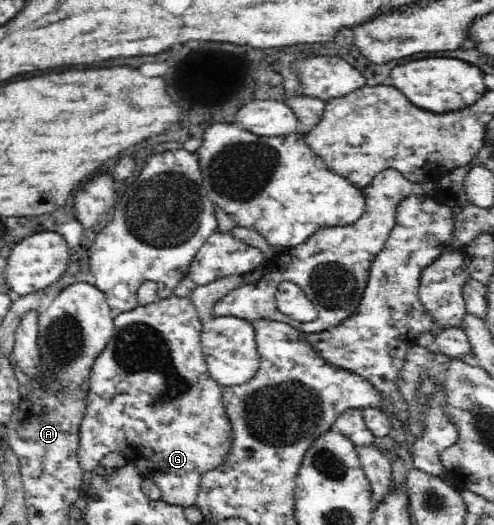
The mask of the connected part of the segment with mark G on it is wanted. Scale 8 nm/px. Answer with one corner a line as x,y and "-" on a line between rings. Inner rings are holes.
175,294
158,299
148,305
138,304
132,311
121,312
113,322
112,337
106,343
102,353
98,354
96,361
91,367
89,377
89,392
87,393
87,409
85,410
84,419
80,425
78,433
78,456
79,465
86,474
92,475
92,472
100,466
101,459
112,451
120,451
125,455
126,463
132,464
143,474
144,479
153,479
160,488
161,500
170,505
190,506
195,505
197,499
202,473
217,469
226,457
230,455
232,447
232,436
230,436
230,418
226,416
226,408
222,403
221,385
212,377
207,368
207,363
201,346
201,333
204,329
203,322
200,320
195,305
189,296
178,297

